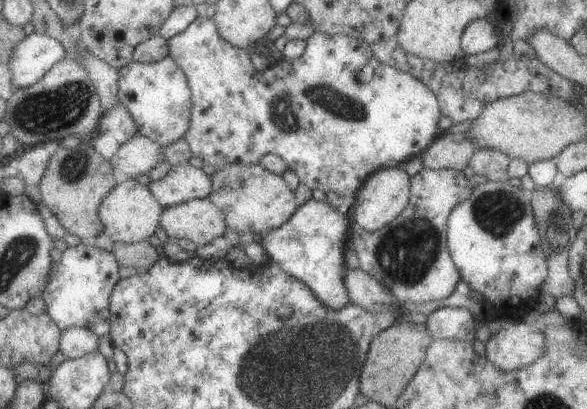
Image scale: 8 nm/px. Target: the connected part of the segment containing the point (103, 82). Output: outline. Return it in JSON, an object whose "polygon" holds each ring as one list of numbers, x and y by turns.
{"polygon":[[89,51,84,52,82,57,77,60,88,69,90,78,96,85,102,101,103,115,106,116,122,103,119,87,120,70,109,65,106,61,100,60]]}

